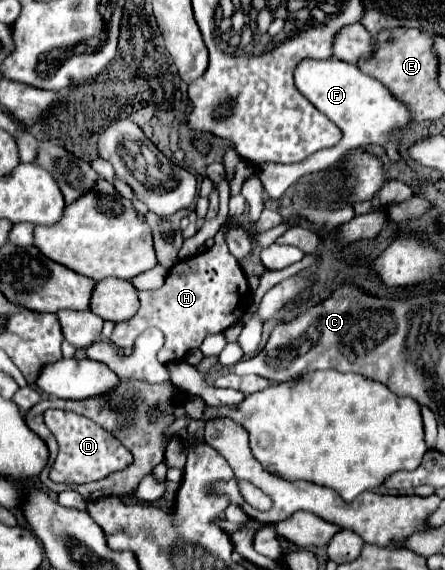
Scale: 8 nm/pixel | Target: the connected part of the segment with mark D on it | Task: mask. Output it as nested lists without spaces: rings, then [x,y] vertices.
[[[46,409],[44,423],[52,431],[58,441],[58,457],[50,469],[50,477],[58,483],[90,483],[106,477],[112,471],[128,467],[132,463],[130,451],[106,429],[82,417],[78,413],[62,411],[62,409]]]

